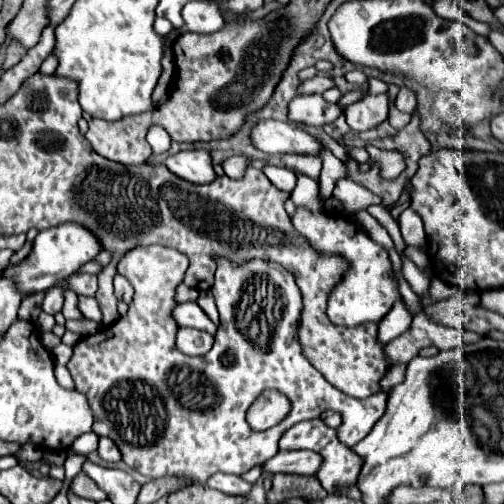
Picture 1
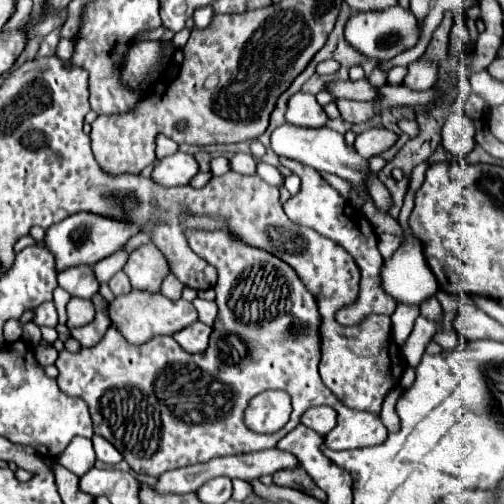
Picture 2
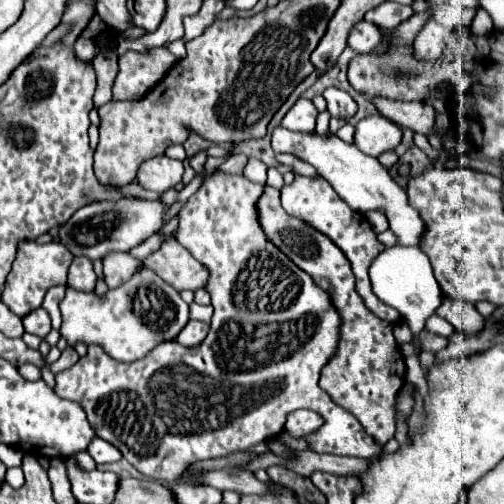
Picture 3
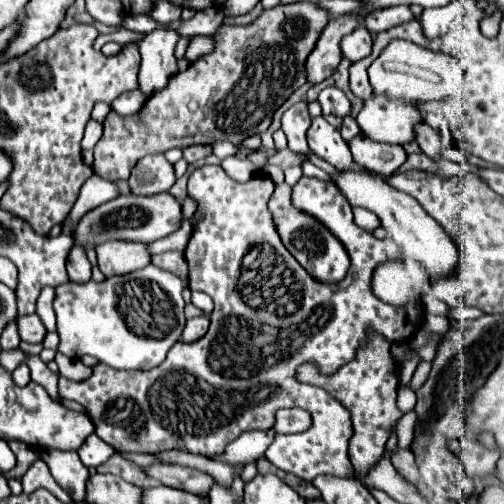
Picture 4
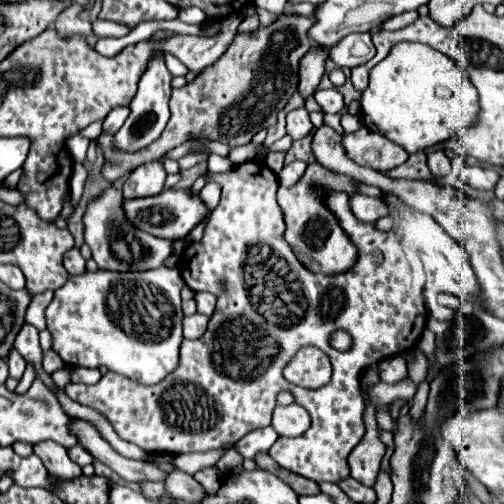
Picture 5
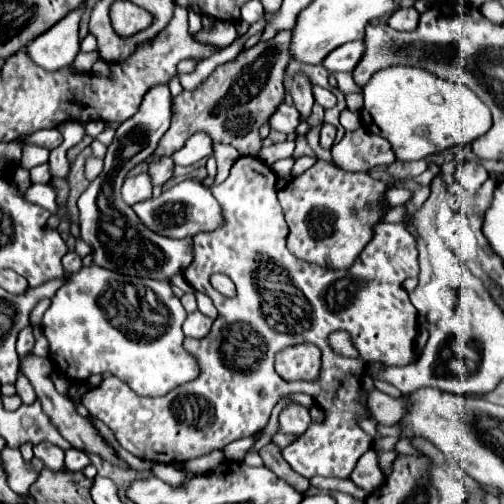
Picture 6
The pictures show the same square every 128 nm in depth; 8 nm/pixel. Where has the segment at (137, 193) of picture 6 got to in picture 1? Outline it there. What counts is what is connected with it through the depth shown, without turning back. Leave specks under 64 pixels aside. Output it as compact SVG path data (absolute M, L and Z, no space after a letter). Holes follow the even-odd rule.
M184 150L164 160L164 166L178 178L192 184L208 184L216 178L210 154L206 150Z

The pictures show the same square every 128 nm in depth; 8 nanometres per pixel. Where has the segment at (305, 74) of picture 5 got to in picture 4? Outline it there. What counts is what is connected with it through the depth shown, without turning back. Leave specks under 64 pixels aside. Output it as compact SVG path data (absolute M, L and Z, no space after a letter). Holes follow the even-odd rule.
M354 14L336 16L328 22L328 26L324 28L322 36L316 42L316 48L310 52L306 60L306 80L310 84L326 80L336 70L338 62L342 60L340 40L344 38L344 34L350 34L358 24L360 22L356 20Z

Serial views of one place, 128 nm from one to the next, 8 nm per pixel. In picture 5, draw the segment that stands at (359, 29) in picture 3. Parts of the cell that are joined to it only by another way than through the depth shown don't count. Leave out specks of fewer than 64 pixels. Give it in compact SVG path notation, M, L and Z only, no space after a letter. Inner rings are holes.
M352 34L340 40L336 48L330 50L330 60L340 68L354 68L368 62L374 56L374 44L370 34Z

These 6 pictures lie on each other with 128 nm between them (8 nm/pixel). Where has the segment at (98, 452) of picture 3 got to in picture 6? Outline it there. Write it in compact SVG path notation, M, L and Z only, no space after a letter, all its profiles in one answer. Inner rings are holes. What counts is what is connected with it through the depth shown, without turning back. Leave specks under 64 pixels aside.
M68 448L66 450L66 458L64 458L64 464L68 470L84 470L88 464L90 464L90 458L82 452L82 450L76 450L76 448Z

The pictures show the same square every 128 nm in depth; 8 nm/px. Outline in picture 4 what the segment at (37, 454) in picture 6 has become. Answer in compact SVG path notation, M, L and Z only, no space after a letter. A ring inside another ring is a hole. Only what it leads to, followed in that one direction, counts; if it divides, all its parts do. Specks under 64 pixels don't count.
M44 448L38 452L40 458L50 468L54 480L72 496L74 502L84 502L88 468L80 462L76 452L58 452L54 448Z

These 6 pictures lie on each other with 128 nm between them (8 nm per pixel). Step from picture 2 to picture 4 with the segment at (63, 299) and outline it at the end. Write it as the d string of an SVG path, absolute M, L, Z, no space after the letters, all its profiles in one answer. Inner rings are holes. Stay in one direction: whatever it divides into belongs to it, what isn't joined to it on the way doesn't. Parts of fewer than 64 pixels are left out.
M44 288L36 302L36 314L44 322L48 332L56 331L56 315L53 309L54 288Z

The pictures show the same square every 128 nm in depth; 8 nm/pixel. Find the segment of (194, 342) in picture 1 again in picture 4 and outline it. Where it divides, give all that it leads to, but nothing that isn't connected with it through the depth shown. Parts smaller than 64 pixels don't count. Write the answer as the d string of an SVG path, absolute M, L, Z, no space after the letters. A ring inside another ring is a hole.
M196 316L196 318L188 320L188 324L186 324L186 328L184 328L184 334L182 334L182 340L184 340L184 342L200 340L200 338L206 334L208 324L210 324L208 316Z

